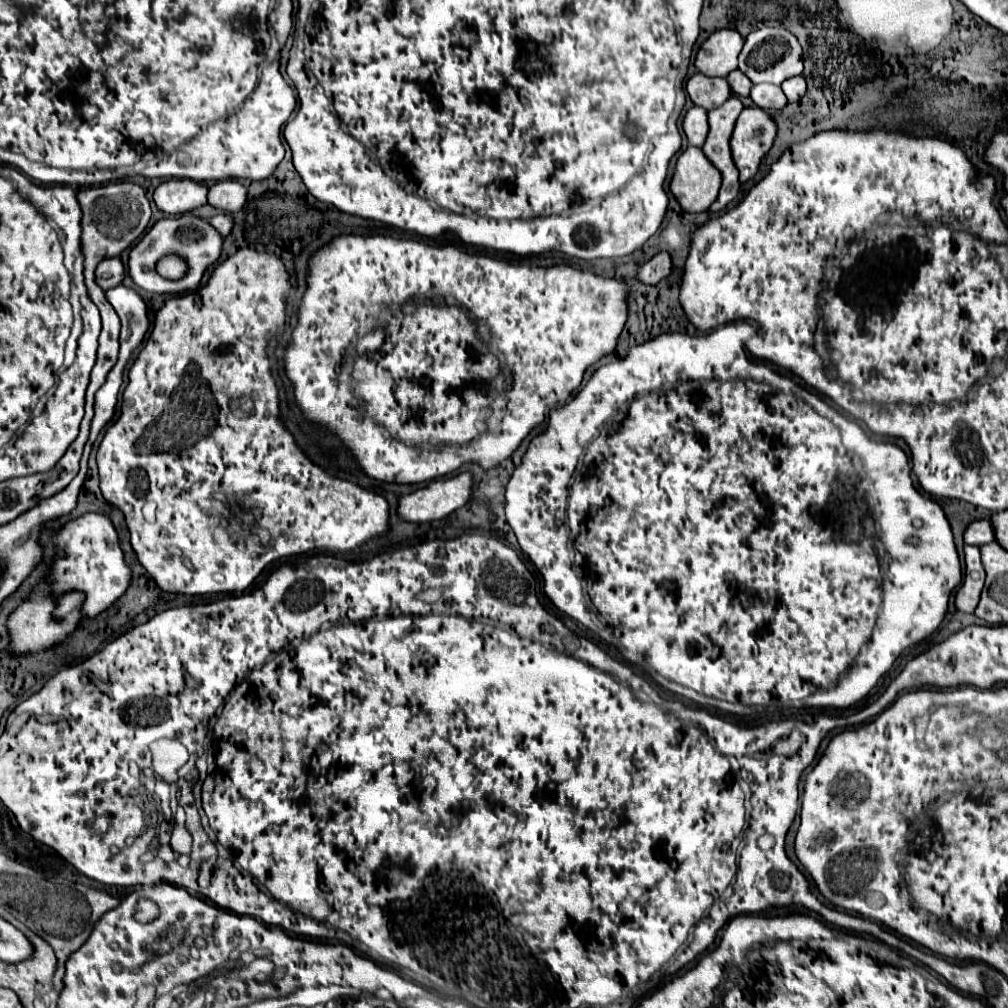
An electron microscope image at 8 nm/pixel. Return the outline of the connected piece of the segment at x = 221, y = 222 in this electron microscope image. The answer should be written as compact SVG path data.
M218 213L216 217L210 219L210 223L212 223L218 231L222 231L224 237L230 235L230 231L232 231L232 227L234 227L234 219L232 219L232 215L226 215L226 213Z

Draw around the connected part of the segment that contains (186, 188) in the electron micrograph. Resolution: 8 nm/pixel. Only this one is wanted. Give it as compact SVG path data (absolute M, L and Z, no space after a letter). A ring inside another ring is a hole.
M170 179L156 187L154 201L164 213L182 215L208 203L208 187L190 179Z

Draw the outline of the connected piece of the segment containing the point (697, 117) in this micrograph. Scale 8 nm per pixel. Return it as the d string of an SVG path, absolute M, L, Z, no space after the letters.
M692 107L684 117L684 133L688 135L690 143L702 147L708 137L708 111L702 107Z

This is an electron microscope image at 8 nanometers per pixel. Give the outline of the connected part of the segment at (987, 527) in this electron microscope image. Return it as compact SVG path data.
M980 519L980 521L972 521L964 533L964 543L968 545L986 545L986 543L992 543L996 541L996 533L994 533L994 527L990 521L986 519Z

